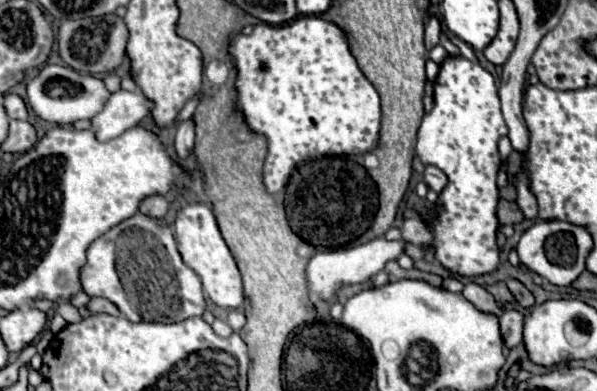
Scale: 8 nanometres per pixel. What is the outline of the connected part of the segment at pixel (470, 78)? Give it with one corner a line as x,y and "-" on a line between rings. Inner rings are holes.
449,56
437,74
435,80
435,106
429,114
423,116
423,122
417,132
415,152
423,164
433,164
447,176
447,186
439,192
437,204
433,204
433,212
421,214
427,230
433,234
433,256
435,260
449,270
453,276
483,276
499,266
499,250
497,250
497,172
501,166
501,158
497,152
497,142
507,134
505,120
501,116
497,86
493,76
481,68
479,64
469,62
461,56

